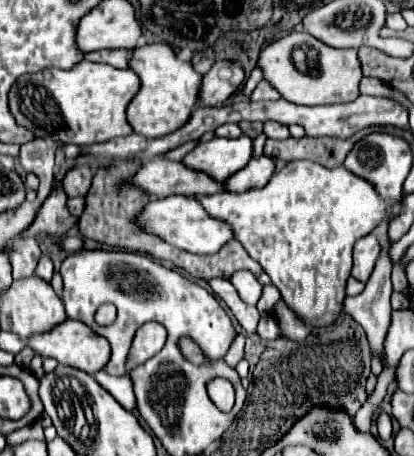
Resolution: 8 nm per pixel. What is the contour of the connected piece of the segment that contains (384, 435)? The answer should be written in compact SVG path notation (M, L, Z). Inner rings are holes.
M380 409L378 416L376 418L376 423L378 426L378 436L382 440L388 440L393 436L392 420L391 418Z

